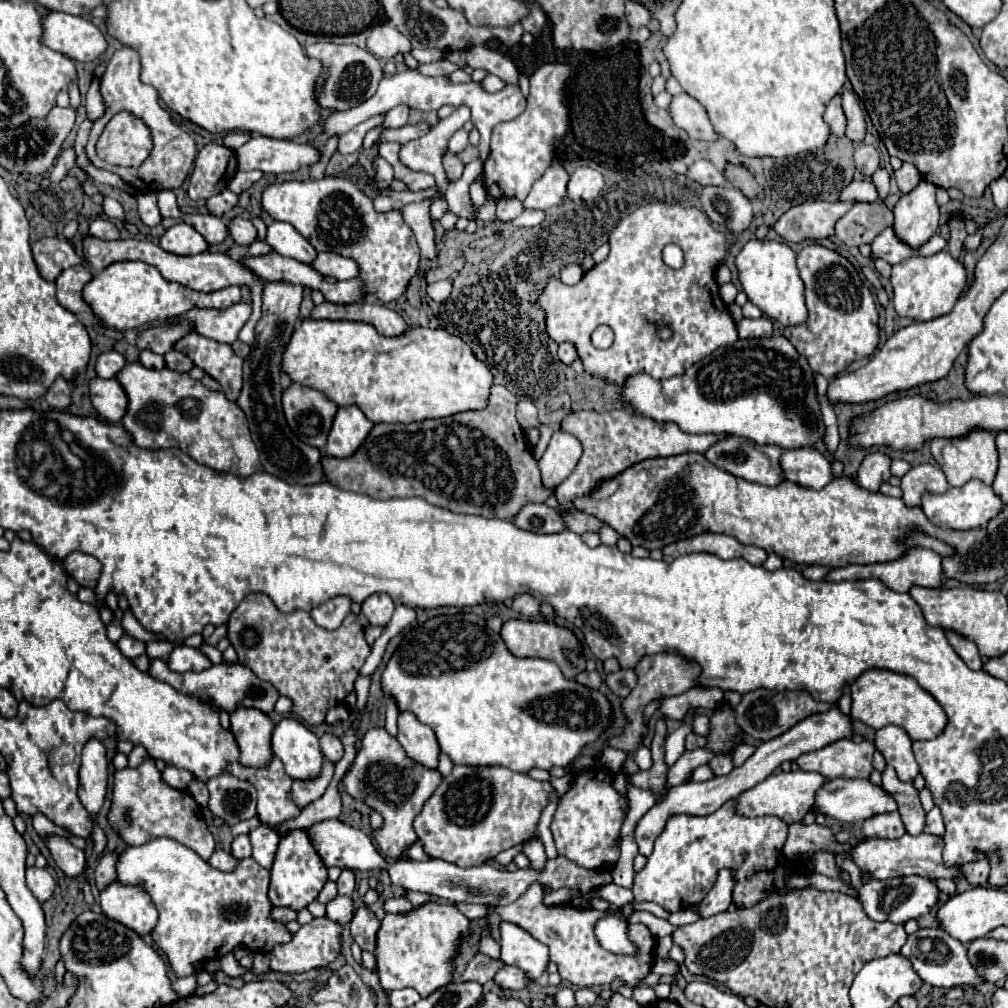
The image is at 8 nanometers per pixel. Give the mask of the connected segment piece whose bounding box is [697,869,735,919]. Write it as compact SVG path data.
M727 869L719 871L719 879L717 879L715 887L707 893L707 897L699 903L697 915L701 919L705 919L705 917L711 917L711 915L717 915L717 913L727 911L729 905L731 905L733 885L735 885L735 879L733 879L731 871L727 871Z

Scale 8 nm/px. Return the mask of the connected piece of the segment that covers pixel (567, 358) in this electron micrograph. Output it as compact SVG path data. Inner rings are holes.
M561 343L561 345L559 345L559 359L561 359L565 365L571 365L571 363L577 359L575 347L571 347L571 343Z

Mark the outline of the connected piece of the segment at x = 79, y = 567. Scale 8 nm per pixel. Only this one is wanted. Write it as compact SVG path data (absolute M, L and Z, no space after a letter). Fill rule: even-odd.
M71 553L63 559L63 569L67 571L67 575L71 575L81 587L95 587L101 575L101 563L87 553Z

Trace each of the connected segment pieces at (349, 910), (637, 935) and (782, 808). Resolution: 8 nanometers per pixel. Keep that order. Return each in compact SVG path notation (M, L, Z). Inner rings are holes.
M335 897L333 901L327 903L327 919L337 921L337 923L349 923L353 919L353 901L351 897Z
M531 883L527 891L509 905L499 905L495 911L501 915L503 921L515 923L527 933L531 933L535 939L545 943L551 949L551 961L559 965L559 975L573 983L575 987L595 987L595 985L609 985L615 977L623 983L635 987L639 979L643 979L653 963L653 947L655 939L649 933L645 925L631 925L631 941L639 947L639 955L627 957L627 955L615 955L605 951L599 941L595 939L593 925L595 919L603 917L603 911L595 909L575 909L570 904L558 907L543 907L543 889L539 883Z
M789 771L789 773L773 773L755 787L739 793L735 797L735 811L743 817L761 817L761 815L775 815L781 817L785 823L793 823L795 819L803 819L805 813L813 807L815 791L825 783L827 779L819 773L807 773L807 771Z

